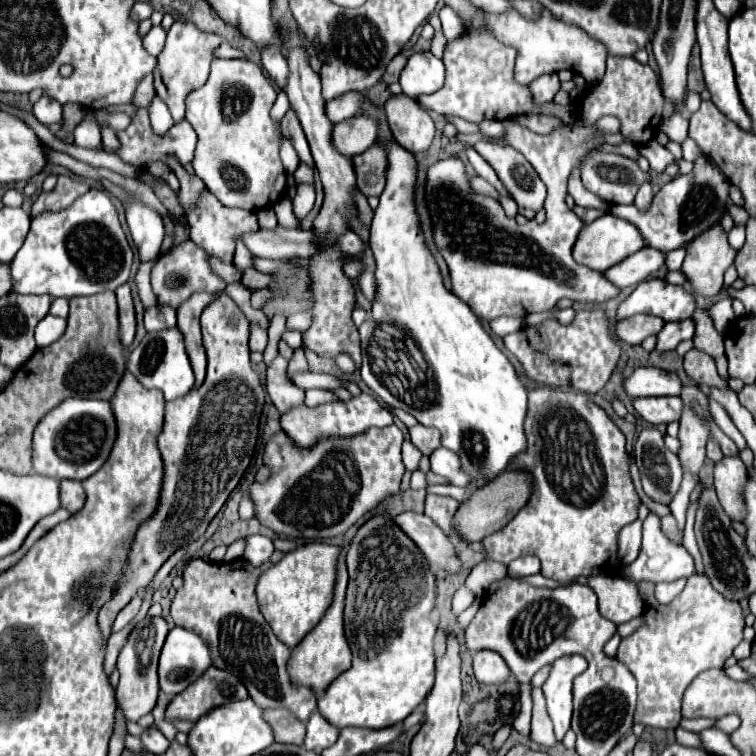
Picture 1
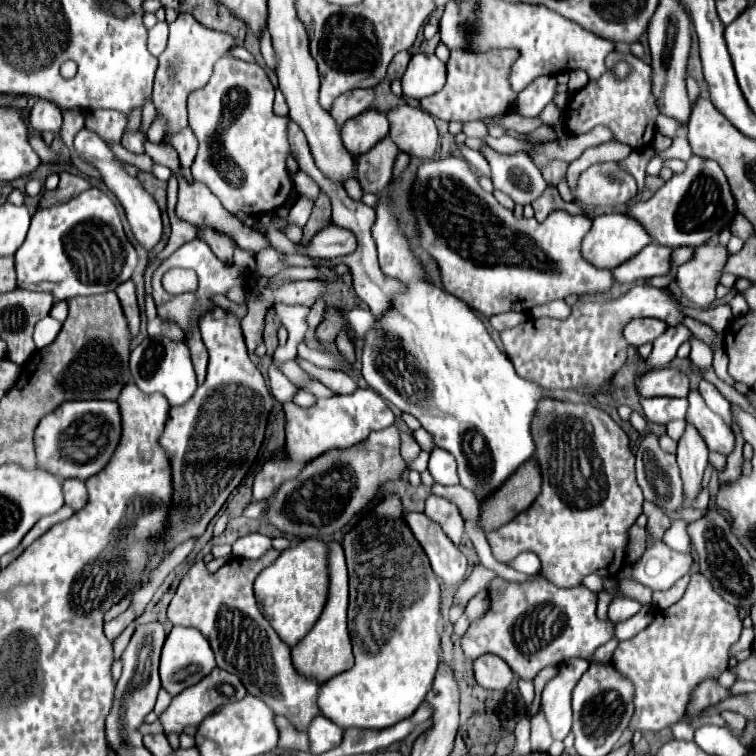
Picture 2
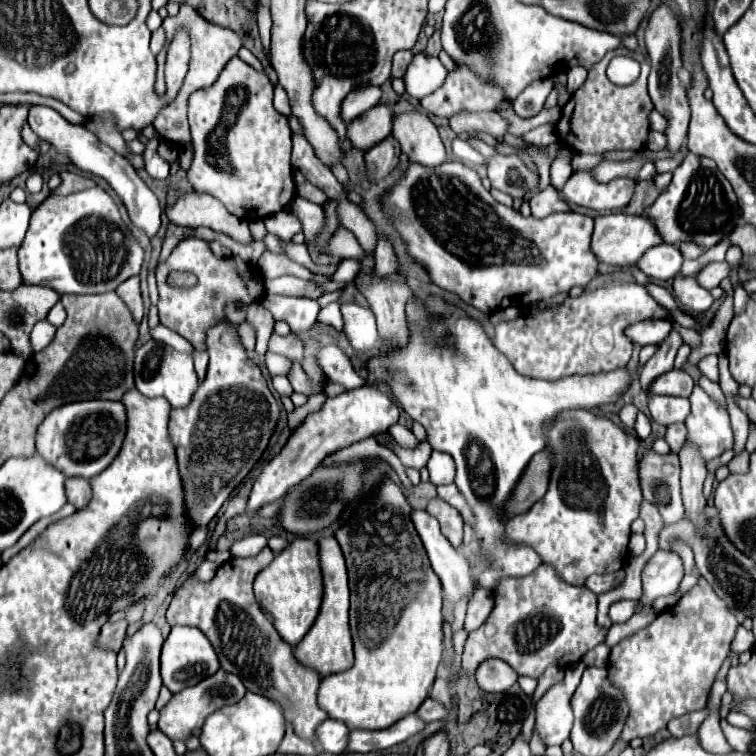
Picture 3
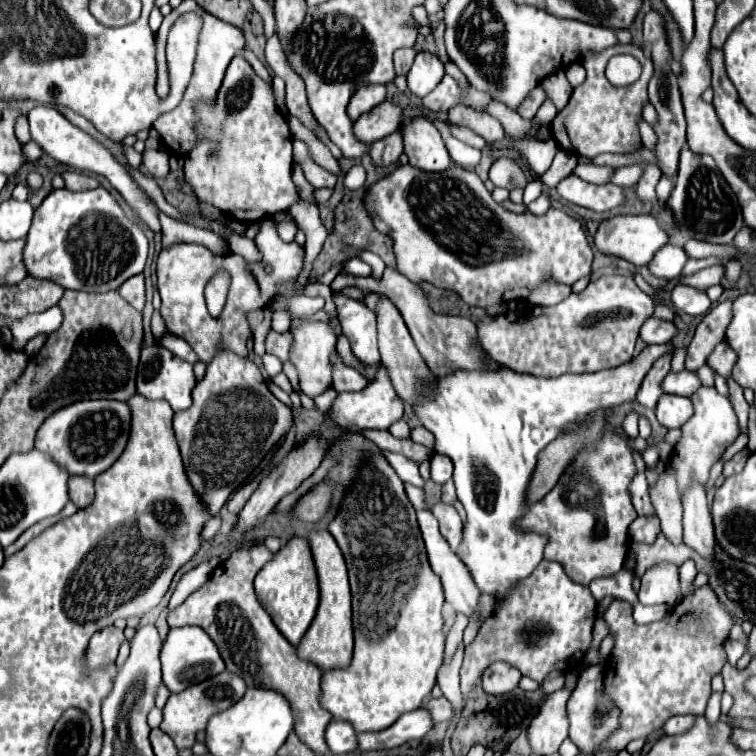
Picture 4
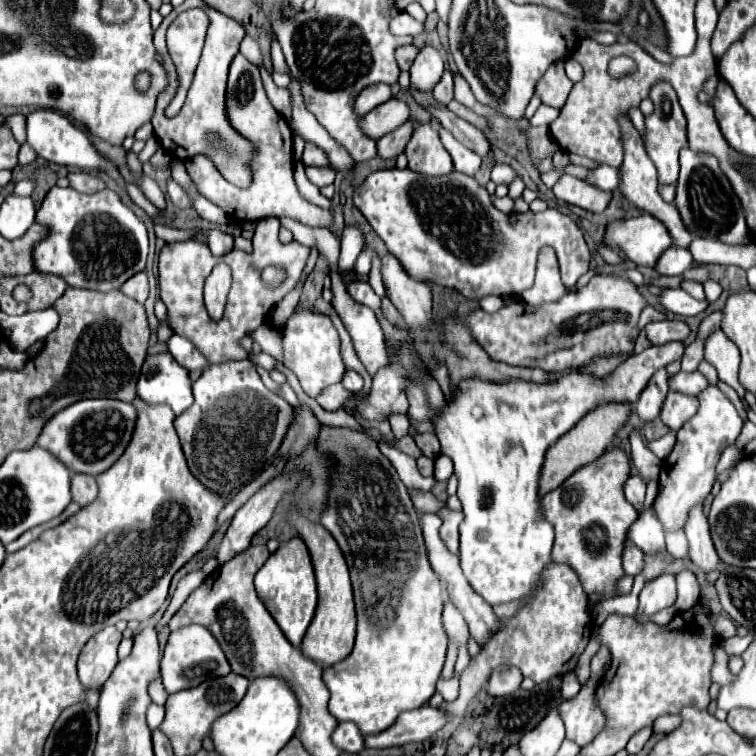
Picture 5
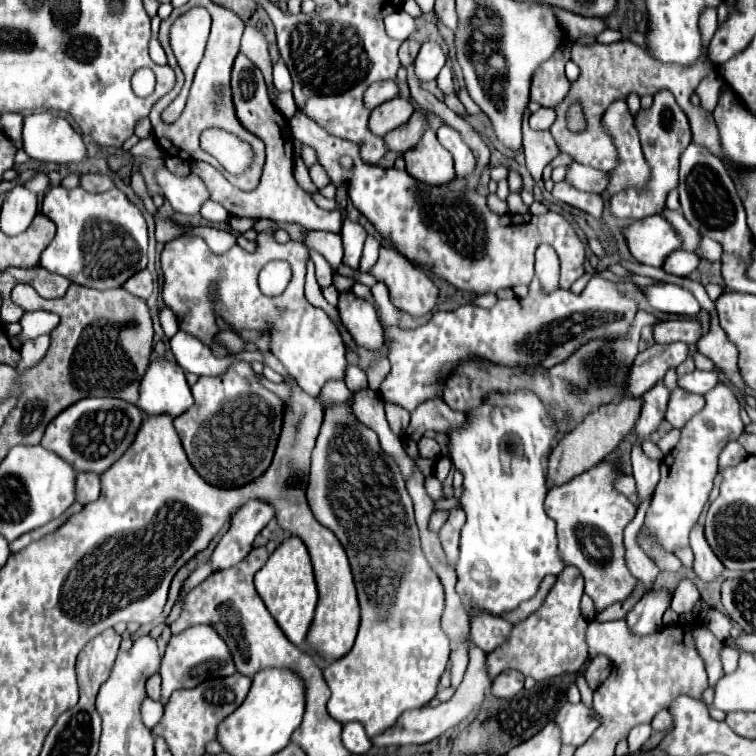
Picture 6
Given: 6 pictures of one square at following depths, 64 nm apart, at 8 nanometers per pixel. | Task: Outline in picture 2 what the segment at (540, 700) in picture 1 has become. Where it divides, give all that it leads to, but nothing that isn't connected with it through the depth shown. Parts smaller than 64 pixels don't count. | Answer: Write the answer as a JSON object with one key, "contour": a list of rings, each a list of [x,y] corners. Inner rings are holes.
{"contour":[[[540,712],[532,720],[530,742],[532,742],[534,752],[546,752],[550,748],[550,744],[552,744],[552,736],[548,734],[548,724],[546,724],[544,716],[540,716]]]}

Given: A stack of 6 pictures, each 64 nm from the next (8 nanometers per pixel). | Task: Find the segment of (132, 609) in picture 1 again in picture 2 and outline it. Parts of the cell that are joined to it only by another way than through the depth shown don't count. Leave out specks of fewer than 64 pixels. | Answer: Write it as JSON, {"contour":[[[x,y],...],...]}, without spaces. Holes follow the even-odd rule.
{"contour":[[[128,608],[124,614],[120,614],[116,620],[112,620],[112,622],[106,622],[104,624],[104,634],[106,634],[106,638],[110,640],[110,642],[114,642],[124,630],[126,630],[126,626],[130,624],[134,620],[134,612]]]}

